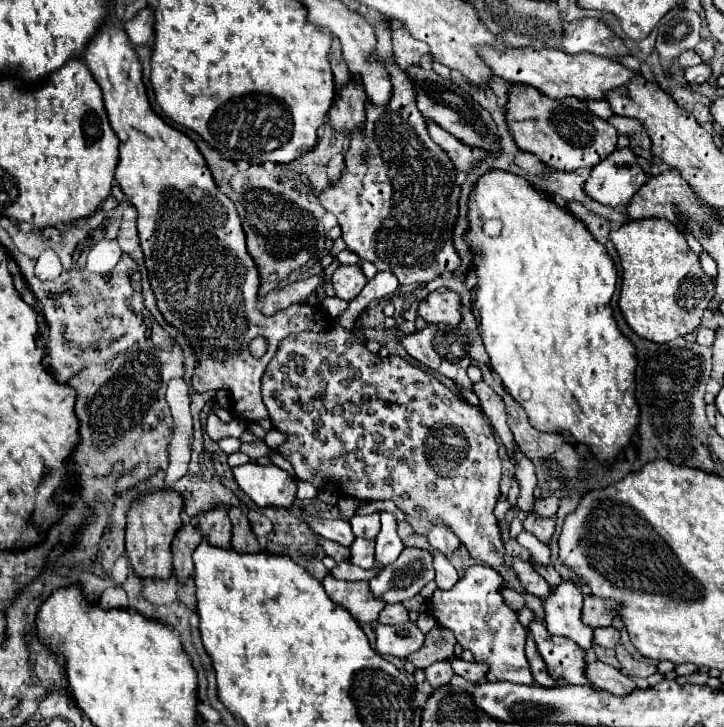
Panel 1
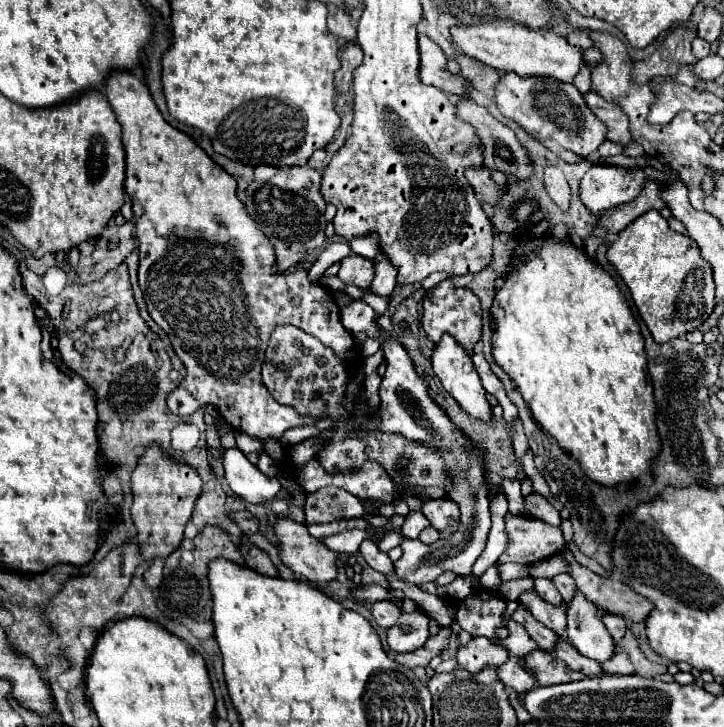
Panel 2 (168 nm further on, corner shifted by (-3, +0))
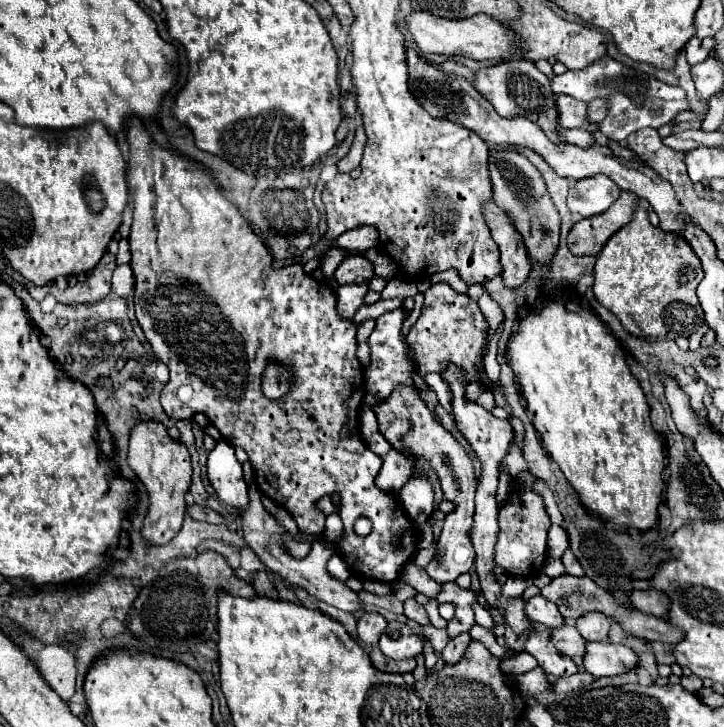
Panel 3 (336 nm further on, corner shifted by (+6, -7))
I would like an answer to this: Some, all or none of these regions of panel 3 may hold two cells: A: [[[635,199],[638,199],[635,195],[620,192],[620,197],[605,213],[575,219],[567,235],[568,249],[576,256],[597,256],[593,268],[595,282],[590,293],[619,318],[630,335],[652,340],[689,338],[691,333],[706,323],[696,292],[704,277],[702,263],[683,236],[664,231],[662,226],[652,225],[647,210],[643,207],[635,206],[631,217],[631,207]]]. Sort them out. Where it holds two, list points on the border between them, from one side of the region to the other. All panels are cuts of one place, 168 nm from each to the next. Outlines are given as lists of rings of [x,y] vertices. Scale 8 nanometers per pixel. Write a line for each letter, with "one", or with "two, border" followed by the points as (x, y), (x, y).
A: two, border (631, 217), (604, 243), (597, 256)

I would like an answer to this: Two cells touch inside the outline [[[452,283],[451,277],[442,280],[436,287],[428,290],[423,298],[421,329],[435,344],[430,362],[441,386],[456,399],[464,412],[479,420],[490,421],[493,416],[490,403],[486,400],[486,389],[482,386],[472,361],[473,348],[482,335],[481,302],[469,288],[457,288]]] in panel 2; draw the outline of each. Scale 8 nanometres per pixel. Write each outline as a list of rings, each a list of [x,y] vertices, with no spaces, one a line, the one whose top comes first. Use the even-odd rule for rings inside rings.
[[[449,277],[426,292],[423,298],[424,310],[420,316],[421,329],[435,345],[444,334],[450,334],[468,354],[473,355],[473,348],[482,335],[481,302],[469,288],[457,288],[452,283]]]
[[[444,334],[440,338],[439,343],[434,345],[431,355],[430,362],[434,374],[440,379],[441,386],[456,399],[464,412],[475,416],[479,420],[490,421],[493,418],[491,406],[486,400],[486,389],[482,386],[480,377],[474,370],[472,355],[468,354],[467,350],[464,350],[450,334]]]

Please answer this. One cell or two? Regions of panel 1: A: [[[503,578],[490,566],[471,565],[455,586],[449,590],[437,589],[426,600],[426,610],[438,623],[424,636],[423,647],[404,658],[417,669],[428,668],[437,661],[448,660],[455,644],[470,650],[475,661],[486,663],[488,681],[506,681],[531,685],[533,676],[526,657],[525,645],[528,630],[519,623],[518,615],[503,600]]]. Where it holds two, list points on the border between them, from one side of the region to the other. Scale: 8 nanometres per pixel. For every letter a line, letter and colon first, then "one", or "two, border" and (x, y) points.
A: two, border (437, 624), (446, 627), (453, 634), (456, 642)

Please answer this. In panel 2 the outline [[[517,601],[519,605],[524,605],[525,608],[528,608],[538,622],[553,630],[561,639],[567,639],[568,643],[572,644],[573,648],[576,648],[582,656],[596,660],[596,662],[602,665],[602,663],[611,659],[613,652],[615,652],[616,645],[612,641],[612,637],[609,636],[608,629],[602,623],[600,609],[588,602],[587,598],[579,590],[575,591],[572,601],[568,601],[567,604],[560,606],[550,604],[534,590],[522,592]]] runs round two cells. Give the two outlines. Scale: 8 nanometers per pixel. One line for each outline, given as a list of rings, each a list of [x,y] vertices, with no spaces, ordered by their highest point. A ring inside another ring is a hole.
[[[526,590],[520,594],[518,598],[519,605],[524,605],[528,608],[532,616],[547,628],[553,630],[561,639],[566,639],[565,636],[565,607],[566,604],[556,606],[544,600],[534,590]]]
[[[579,590],[575,591],[572,601],[568,601],[565,607],[565,636],[569,644],[576,648],[582,656],[596,660],[596,662],[607,662],[615,652],[615,643],[609,636],[608,629],[604,627],[600,617],[600,609],[588,602]]]

